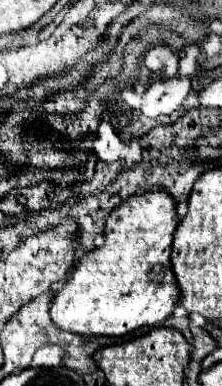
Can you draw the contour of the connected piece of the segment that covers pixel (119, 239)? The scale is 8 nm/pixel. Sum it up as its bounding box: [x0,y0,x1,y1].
[50,189,180,337]

